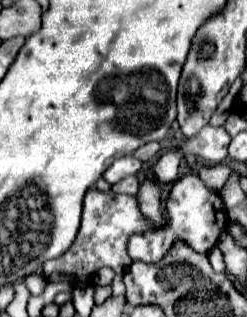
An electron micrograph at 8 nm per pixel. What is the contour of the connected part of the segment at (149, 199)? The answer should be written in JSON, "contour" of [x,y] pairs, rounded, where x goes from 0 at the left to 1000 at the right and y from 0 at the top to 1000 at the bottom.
{"contour":[[[599,555],[599,568],[559,599],[559,650],[607,694],[632,700],[640,719],[656,719],[672,707],[656,694],[656,662],[648,662],[648,599],[615,555]]]}

